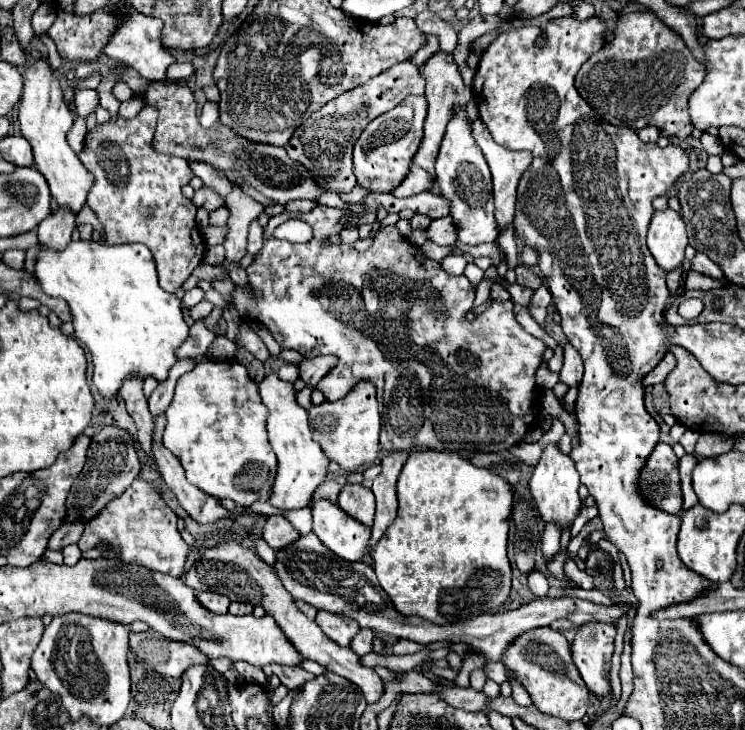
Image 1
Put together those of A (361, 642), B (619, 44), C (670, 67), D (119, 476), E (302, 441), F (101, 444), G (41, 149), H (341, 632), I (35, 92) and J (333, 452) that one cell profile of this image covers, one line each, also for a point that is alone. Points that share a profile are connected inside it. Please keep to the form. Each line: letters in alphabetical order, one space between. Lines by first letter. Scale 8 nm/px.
A
B C
D F
E
G I
H
J

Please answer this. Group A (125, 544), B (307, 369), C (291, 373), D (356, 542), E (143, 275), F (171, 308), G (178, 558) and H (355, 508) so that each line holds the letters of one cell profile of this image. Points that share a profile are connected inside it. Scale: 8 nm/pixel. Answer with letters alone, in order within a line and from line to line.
A G
B
C
D
E F
H

